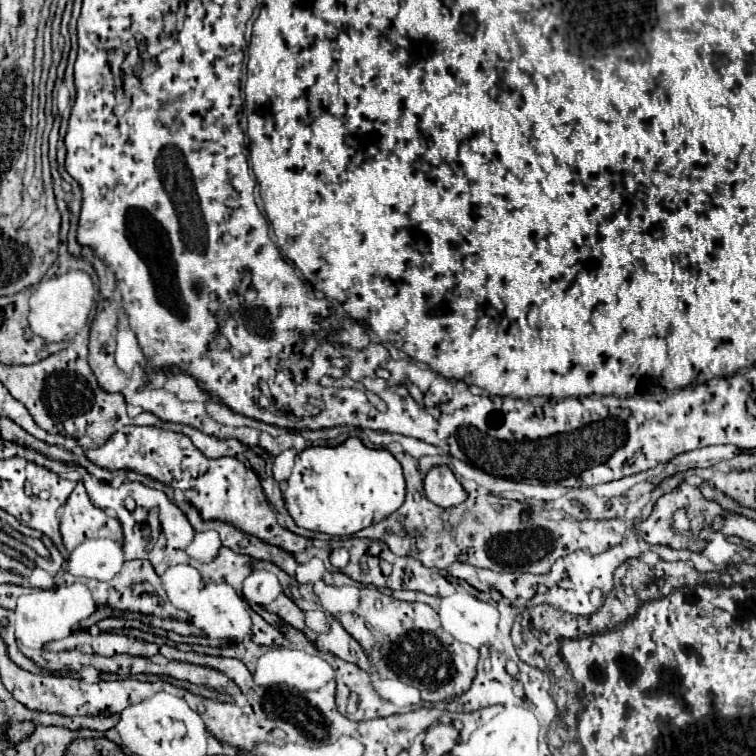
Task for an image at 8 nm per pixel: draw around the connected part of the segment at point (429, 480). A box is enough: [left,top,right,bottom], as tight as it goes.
[424,465,468,509]

